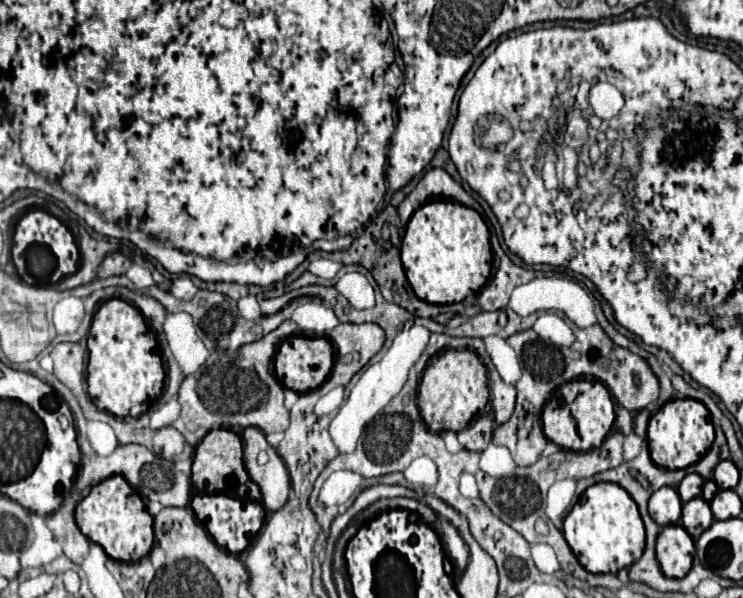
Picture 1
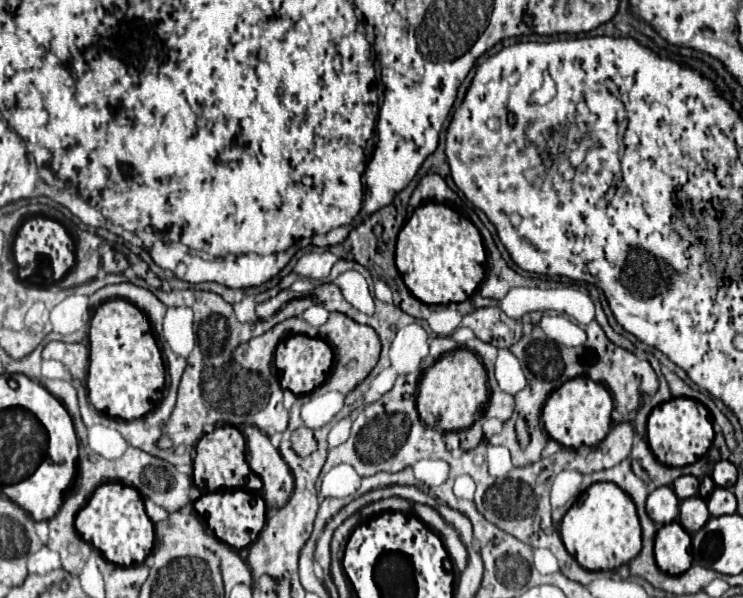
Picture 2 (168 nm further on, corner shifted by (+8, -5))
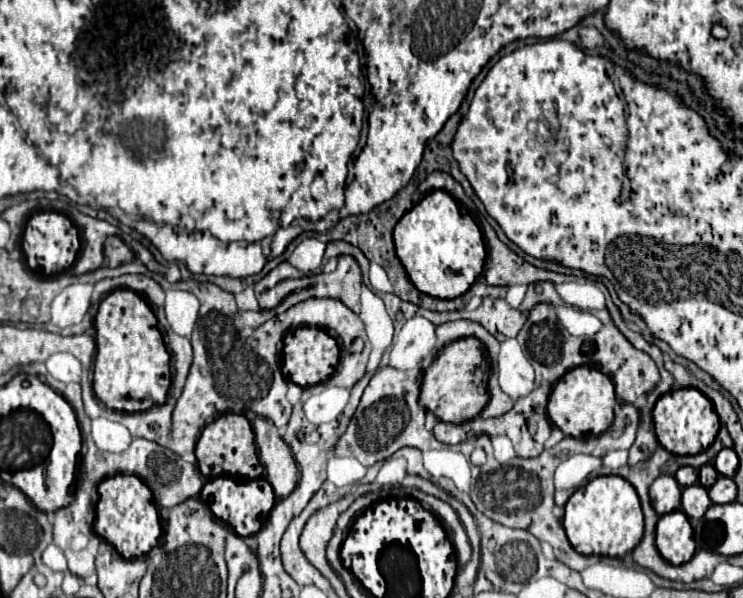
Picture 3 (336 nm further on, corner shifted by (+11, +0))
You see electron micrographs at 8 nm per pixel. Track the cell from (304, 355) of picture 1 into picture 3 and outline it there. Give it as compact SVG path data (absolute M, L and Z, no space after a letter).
M299 327L285 335L283 341L283 375L285 379L309 387L317 385L333 375L333 371L339 365L339 345L337 341L323 329L317 327Z

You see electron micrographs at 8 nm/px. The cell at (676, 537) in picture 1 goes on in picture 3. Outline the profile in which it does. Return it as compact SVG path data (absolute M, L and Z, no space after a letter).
M683 511L661 515L657 523L657 549L673 565L681 565L693 557L693 527Z

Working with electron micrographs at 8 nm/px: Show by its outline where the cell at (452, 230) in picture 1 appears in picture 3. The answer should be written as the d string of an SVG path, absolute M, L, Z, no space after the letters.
M431 191L395 225L395 249L413 285L439 299L455 299L469 291L485 265L483 233L447 191Z

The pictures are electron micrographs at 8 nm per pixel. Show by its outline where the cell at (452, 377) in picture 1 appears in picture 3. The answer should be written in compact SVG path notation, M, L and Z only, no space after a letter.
M463 337L443 347L431 367L423 373L421 407L447 423L465 423L477 417L489 401L489 365L483 343L477 337Z

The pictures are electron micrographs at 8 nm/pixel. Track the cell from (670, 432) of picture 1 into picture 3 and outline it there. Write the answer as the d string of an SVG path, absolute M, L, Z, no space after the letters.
M693 387L671 389L669 393L661 395L653 409L653 425L659 443L675 455L697 455L705 451L713 443L721 427L711 399L707 399L699 389Z

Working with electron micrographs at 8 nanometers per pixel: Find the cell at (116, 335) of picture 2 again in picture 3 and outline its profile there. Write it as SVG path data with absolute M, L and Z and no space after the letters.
M117 289L109 293L95 315L97 357L95 357L95 395L115 411L145 411L167 399L171 385L171 355L157 329L157 317L147 301L131 291Z

